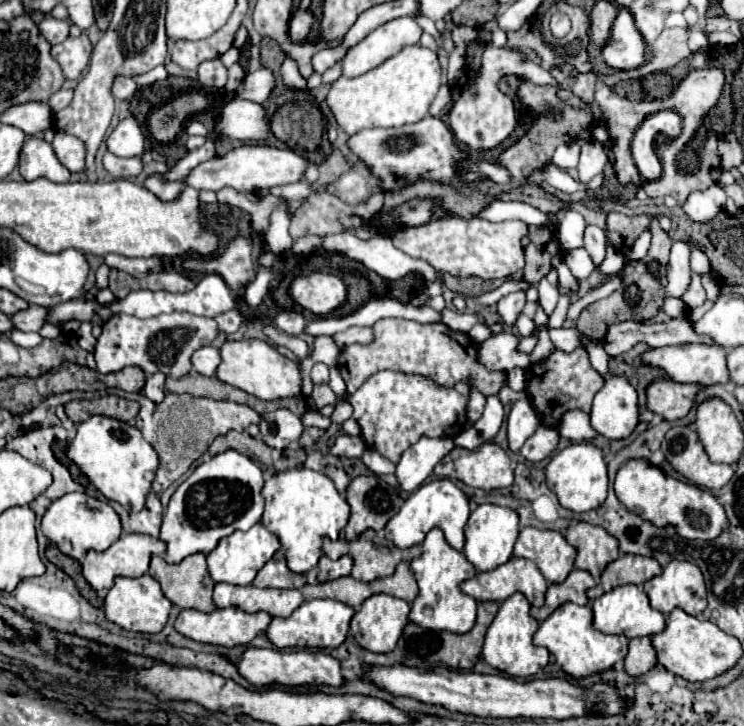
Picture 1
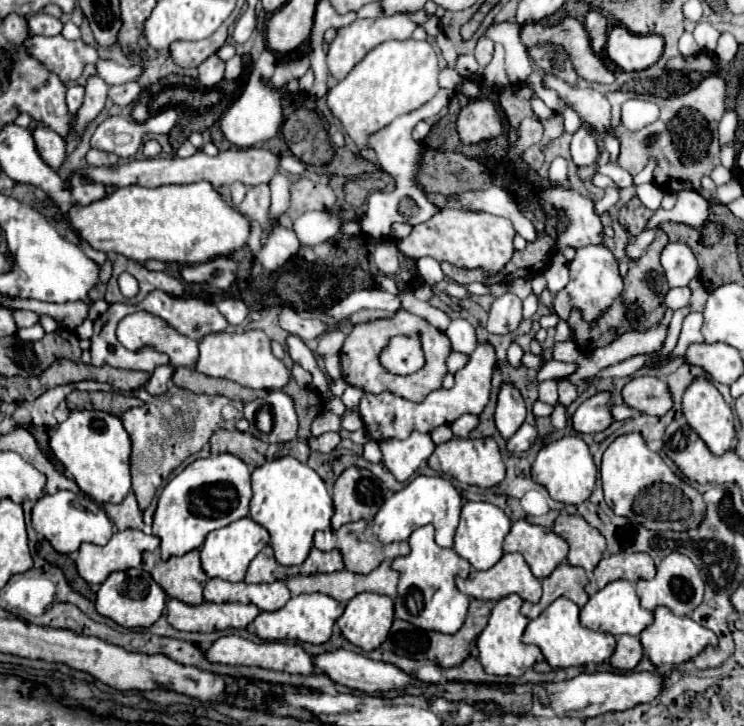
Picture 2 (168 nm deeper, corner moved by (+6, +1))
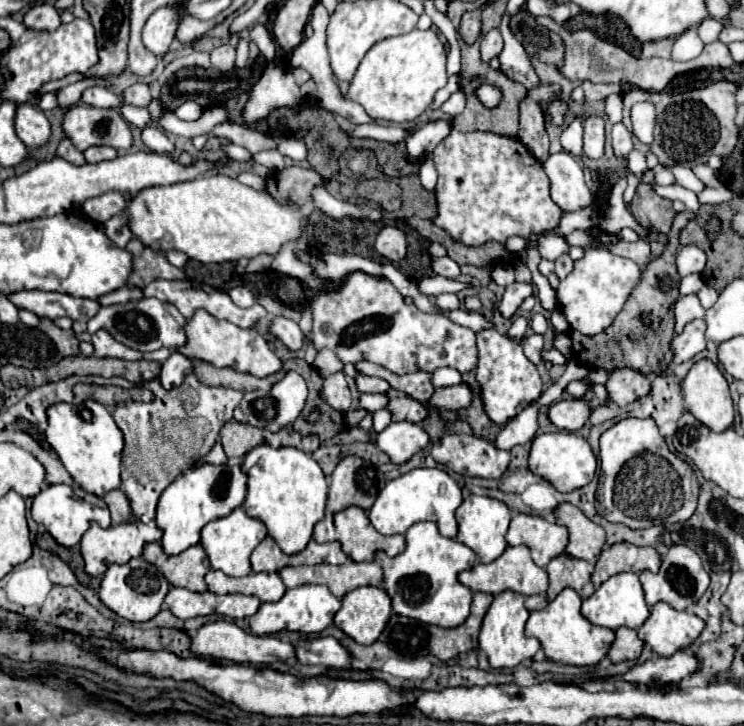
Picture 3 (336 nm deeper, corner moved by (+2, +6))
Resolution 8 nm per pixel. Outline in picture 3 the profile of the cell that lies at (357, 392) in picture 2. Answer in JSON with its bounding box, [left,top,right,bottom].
[355,375,391,393]

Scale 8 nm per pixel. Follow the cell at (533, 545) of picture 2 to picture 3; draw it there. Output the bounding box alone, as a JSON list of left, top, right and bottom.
[507,513,567,567]

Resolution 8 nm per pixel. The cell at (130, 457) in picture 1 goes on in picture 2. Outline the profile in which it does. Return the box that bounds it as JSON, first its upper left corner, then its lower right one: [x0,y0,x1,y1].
[49,410,131,504]

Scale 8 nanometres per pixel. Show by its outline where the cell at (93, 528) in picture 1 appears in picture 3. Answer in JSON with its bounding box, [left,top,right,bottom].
[31,485,111,547]

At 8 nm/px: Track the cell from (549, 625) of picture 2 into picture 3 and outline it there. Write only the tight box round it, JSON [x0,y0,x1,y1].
[525,589,615,665]

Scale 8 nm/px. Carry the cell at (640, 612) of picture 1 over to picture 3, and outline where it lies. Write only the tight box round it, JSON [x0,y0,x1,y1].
[581,571,649,629]

